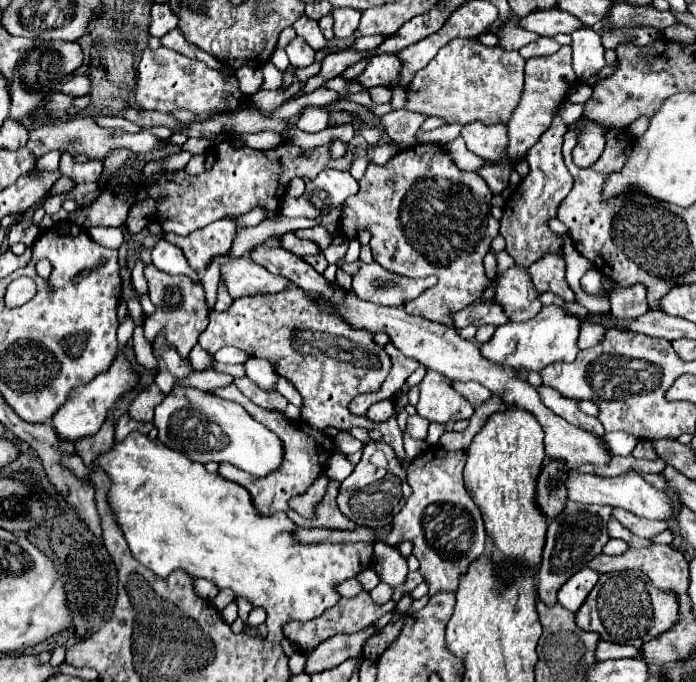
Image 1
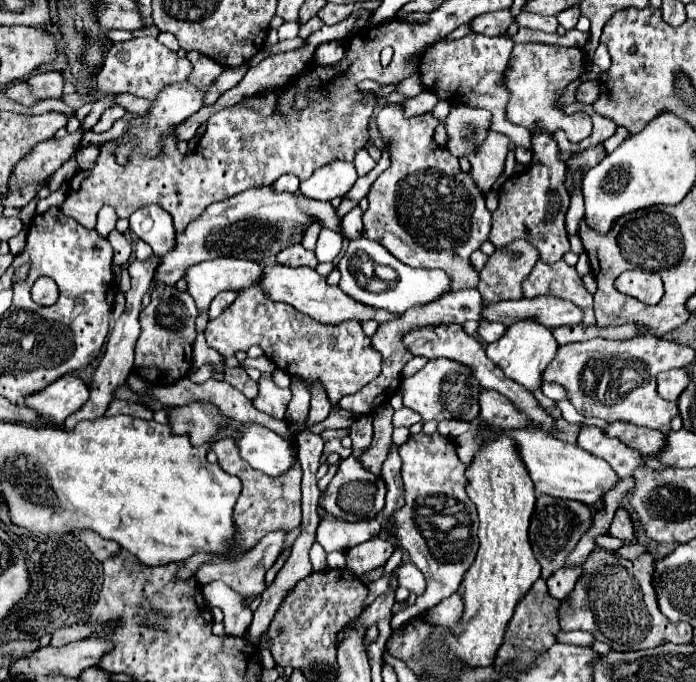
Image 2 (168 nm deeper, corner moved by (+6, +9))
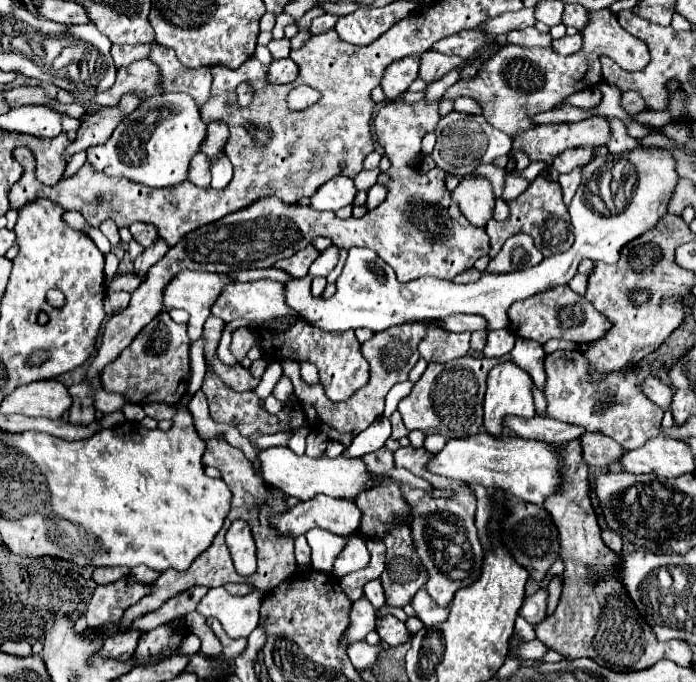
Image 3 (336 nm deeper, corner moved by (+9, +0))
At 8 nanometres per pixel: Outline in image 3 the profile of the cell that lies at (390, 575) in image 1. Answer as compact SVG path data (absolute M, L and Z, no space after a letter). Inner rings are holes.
M351 535L349 543L345 545L345 551L341 551L341 555L335 561L333 573L337 577L345 577L345 575L349 575L353 571L359 571L359 569L367 567L369 559L371 557L369 557L365 541L359 535Z

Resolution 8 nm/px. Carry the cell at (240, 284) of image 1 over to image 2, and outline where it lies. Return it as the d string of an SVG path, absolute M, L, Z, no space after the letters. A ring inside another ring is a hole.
M214 258L190 266L184 274L186 292L194 298L198 312L208 312L216 294L226 290L248 288L260 280L262 266L252 260L238 258Z

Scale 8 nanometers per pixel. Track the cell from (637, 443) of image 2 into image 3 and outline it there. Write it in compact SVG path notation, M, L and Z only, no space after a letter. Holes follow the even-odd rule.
M585 433L581 437L581 445L585 461L593 467L607 467L609 463L619 461L619 457L625 453L615 439L609 439L603 433Z

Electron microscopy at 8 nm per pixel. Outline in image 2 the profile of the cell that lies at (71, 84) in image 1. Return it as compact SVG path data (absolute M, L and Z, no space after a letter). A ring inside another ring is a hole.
M60 72L36 74L36 76L30 76L26 82L32 88L32 94L36 94L36 98L40 98L40 100L46 100L46 98L60 100L64 96L64 92L62 92L64 78Z

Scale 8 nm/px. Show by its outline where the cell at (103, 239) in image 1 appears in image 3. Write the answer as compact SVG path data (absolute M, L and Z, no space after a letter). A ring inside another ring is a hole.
M113 219L103 221L99 229L101 229L101 233L111 241L111 245L117 245L117 243L119 243L119 229L117 229L117 225L115 225Z

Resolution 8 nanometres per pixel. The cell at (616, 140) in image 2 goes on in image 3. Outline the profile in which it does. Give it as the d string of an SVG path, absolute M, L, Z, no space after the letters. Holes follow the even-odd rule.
M575 167L573 171L559 177L559 185L563 187L563 201L565 201L567 207L571 205L571 199L581 185L581 175L583 175L583 167Z

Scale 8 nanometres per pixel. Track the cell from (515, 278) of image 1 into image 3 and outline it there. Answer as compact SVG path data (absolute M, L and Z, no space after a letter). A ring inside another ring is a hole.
M517 233L505 241L499 255L491 259L485 271L487 273L511 273L511 271L529 269L541 261L543 261L543 255L535 247L533 237L525 233Z

